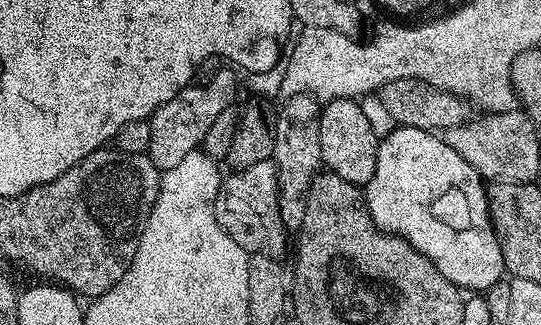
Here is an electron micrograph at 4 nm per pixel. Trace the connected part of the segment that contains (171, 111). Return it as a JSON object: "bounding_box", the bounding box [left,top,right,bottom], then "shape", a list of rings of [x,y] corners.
{"bounding_box":[148,69,238,172],"shape":[[[223,69],[208,81],[208,85],[191,85],[185,87],[172,101],[160,105],[150,116],[151,143],[148,150],[150,159],[159,171],[164,172],[180,165],[188,153],[199,150],[204,141],[204,133],[212,126],[212,121],[216,121],[216,116],[224,113],[235,102],[238,95],[238,75],[234,69]]]}

